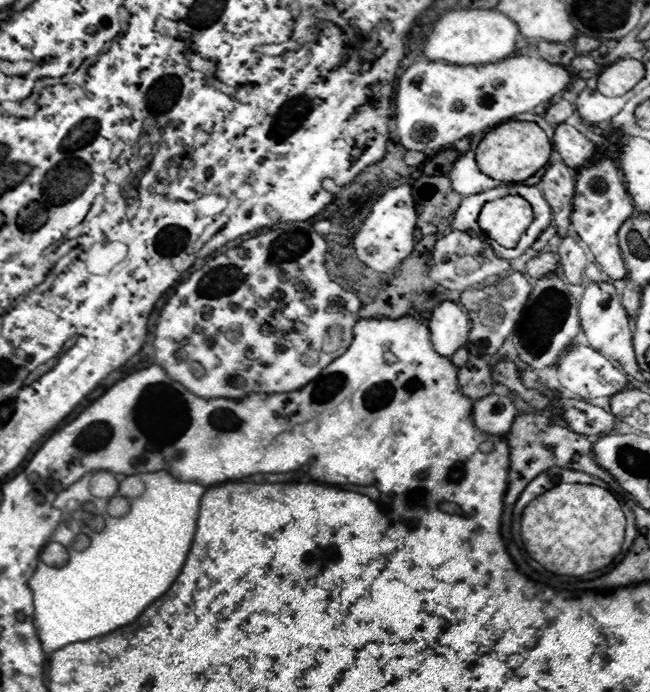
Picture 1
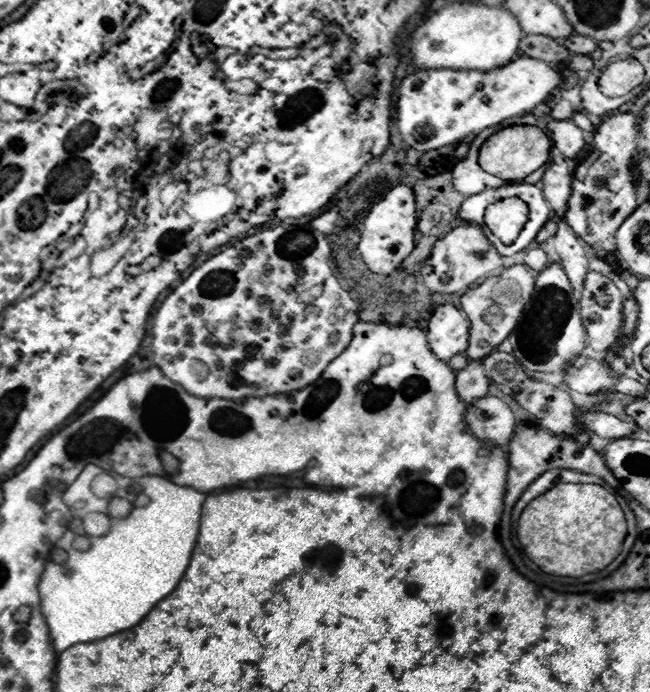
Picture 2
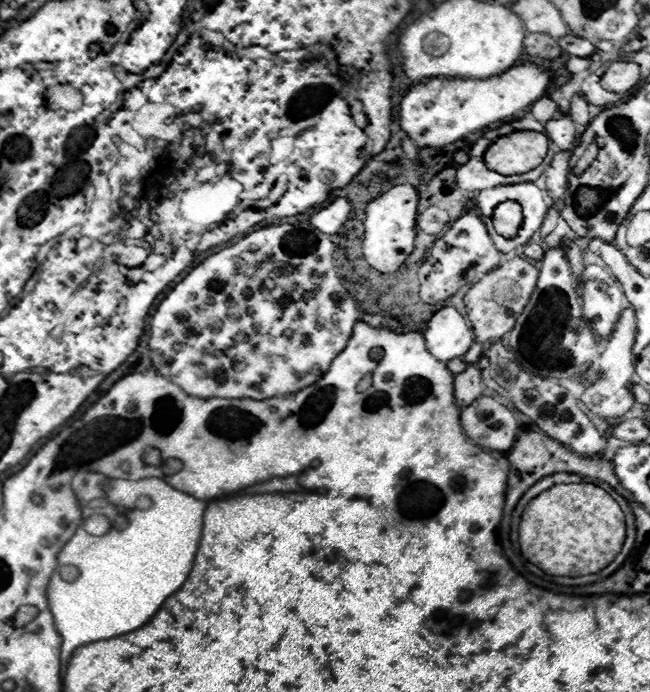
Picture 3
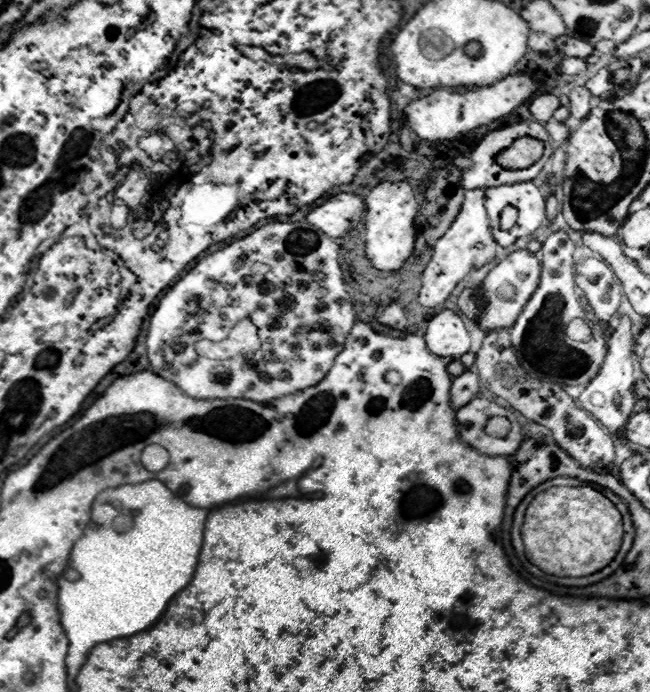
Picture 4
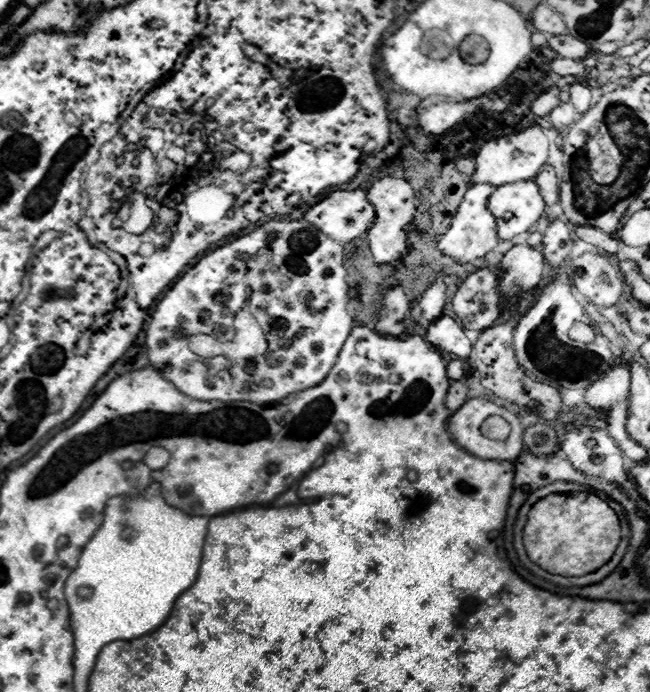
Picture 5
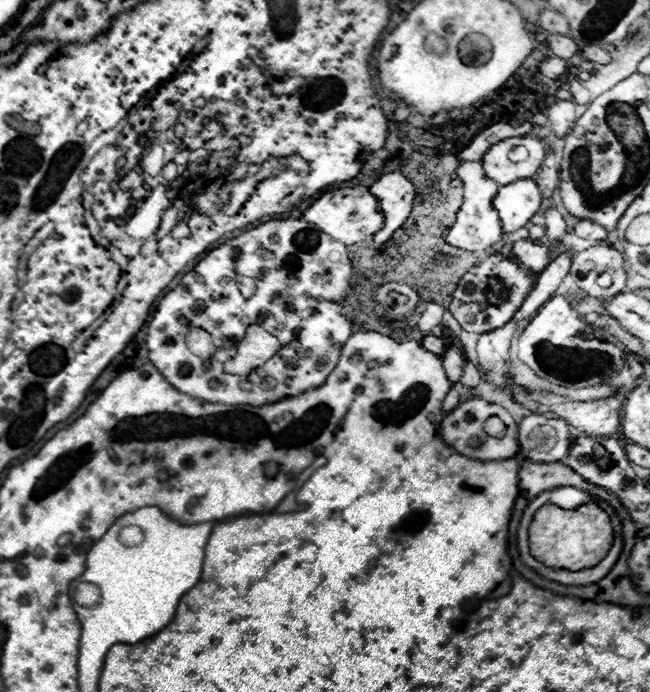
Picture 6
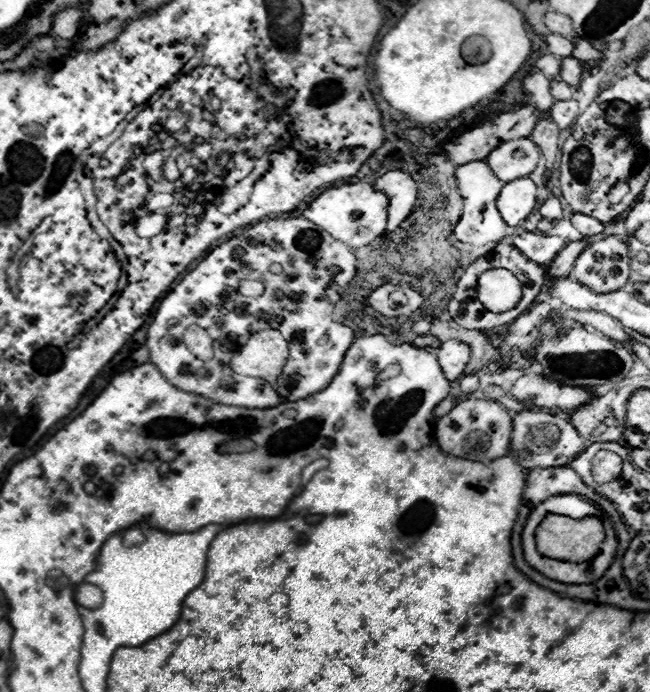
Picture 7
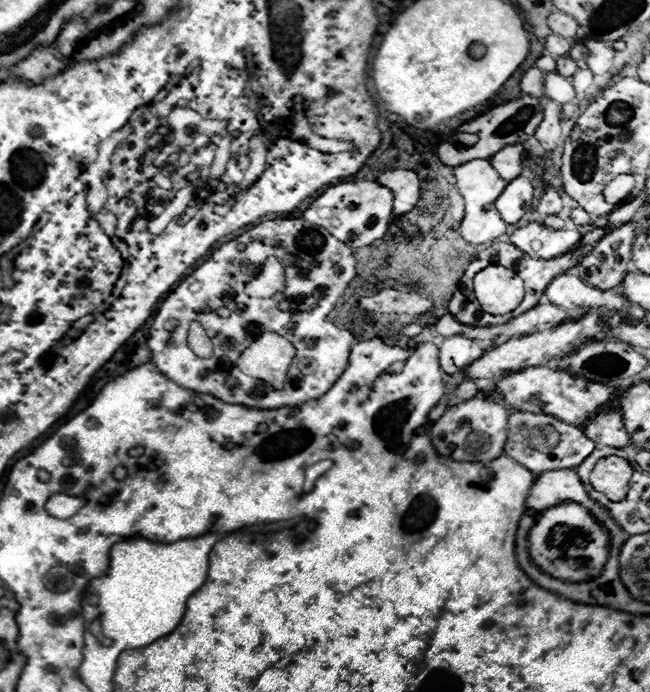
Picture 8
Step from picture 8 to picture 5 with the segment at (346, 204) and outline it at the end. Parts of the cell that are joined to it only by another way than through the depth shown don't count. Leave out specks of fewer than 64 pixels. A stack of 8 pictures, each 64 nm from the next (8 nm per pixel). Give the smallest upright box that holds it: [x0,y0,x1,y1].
[306,190,374,242]

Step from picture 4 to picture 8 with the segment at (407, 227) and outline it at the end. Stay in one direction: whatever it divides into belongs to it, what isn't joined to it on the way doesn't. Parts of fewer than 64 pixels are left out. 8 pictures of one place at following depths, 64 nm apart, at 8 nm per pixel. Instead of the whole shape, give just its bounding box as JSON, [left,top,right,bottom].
[378,170,420,216]

